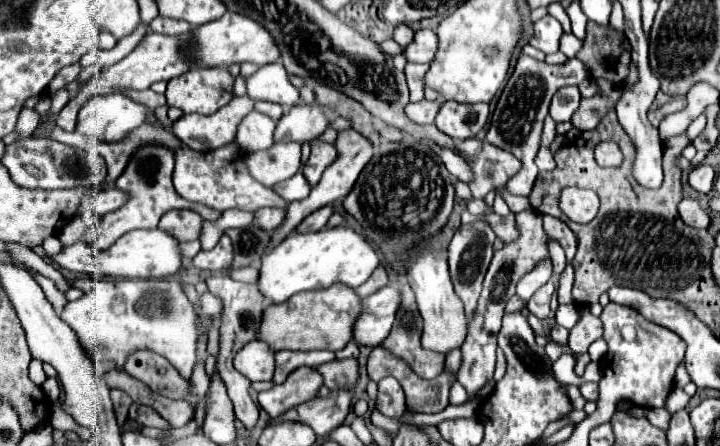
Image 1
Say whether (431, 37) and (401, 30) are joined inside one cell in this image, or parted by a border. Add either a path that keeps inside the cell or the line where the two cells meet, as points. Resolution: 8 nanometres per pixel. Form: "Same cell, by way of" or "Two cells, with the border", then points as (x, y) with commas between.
Two cells, with the border (403, 51), (405, 51), (405, 48), (407, 48), (407, 46), (413, 41), (414, 32)

